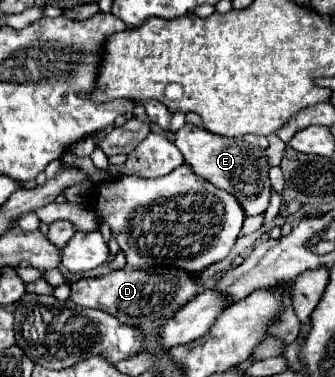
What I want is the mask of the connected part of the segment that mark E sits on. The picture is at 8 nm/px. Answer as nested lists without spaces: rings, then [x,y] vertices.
[[[187,123],[185,127],[181,127],[177,131],[175,145],[183,153],[187,165],[191,165],[197,175],[201,175],[203,179],[211,181],[213,185],[217,185],[225,191],[231,191],[231,195],[235,195],[239,199],[239,203],[247,215],[257,215],[267,209],[269,191],[271,191],[269,163],[267,163],[265,151],[261,151],[257,145],[249,145],[243,139],[221,137],[211,131],[199,129],[191,123]]]

